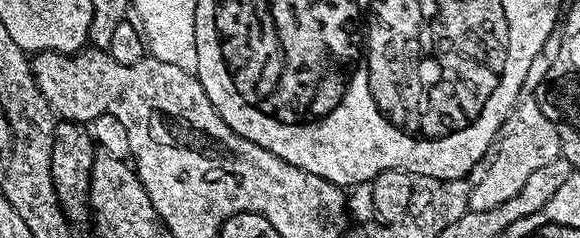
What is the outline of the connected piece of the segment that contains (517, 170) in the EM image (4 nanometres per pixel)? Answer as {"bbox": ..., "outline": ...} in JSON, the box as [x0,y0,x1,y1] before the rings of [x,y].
{"bbox":[469,98,562,211],"outline":[[[522,98],[515,103],[513,111],[507,119],[509,124],[507,132],[500,135],[492,155],[494,161],[488,170],[487,176],[470,195],[469,211],[492,210],[500,206],[500,202],[508,202],[515,194],[520,194],[524,182],[528,182],[529,176],[540,166],[548,166],[556,157],[562,155],[560,138],[556,134],[556,126],[544,118],[544,110],[533,98]]]}

